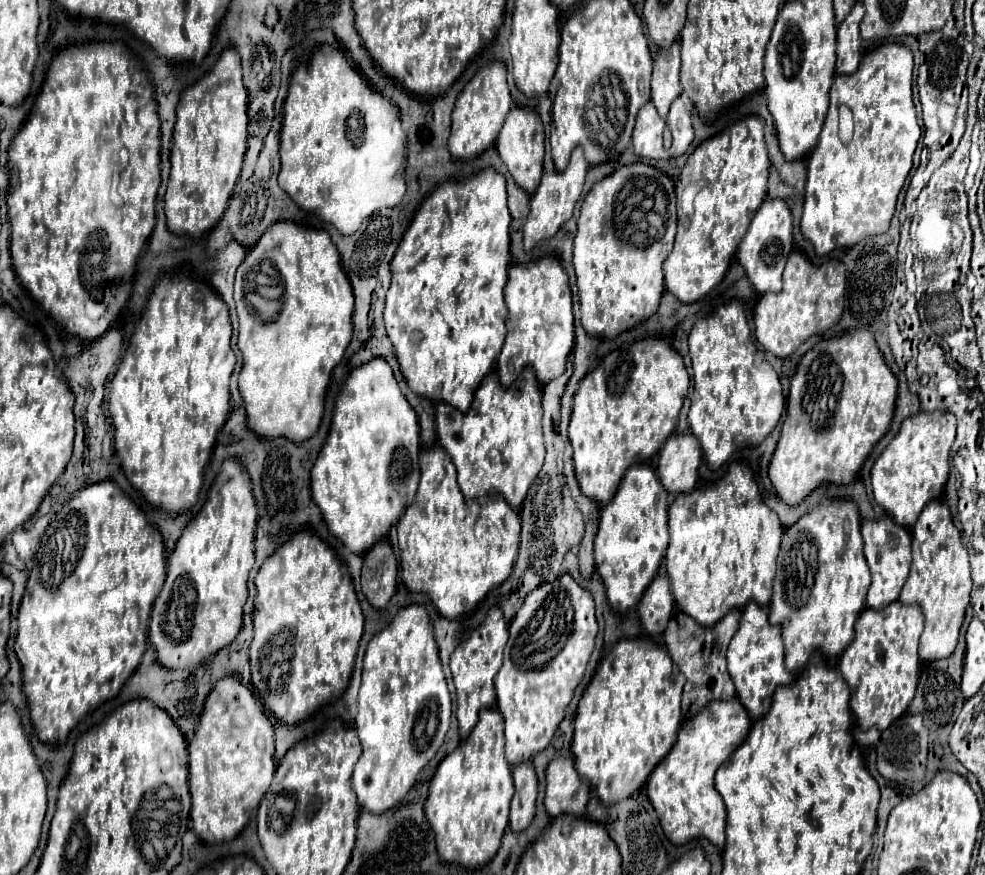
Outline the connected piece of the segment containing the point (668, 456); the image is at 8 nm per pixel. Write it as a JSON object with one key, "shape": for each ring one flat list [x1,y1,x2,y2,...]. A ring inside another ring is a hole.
{"shape":[[692,433,672,435,658,455,658,479,668,493,692,491,698,481,702,447]]}

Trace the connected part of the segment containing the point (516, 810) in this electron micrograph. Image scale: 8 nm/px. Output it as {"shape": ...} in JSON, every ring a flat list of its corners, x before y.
{"shape":[[530,761,516,765,512,769,512,777,514,777,516,791,510,803,510,827,518,833,524,831,534,817,538,781,534,773,534,765]]}

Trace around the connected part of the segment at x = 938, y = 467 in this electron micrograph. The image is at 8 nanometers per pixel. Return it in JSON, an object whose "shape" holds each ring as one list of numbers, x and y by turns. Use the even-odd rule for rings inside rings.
{"shape":[[950,411,918,413,902,421,900,431,872,467,874,499,902,527,912,527,922,509,942,497,950,473,950,449,956,439,956,415]]}

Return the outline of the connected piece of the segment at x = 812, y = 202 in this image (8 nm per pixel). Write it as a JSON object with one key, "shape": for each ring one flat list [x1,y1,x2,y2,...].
{"shape":[[880,45,862,57,858,71,852,75,834,75,828,115,818,145,812,149,806,161,806,199,800,221,804,237,812,241,818,255,826,255,836,247,852,247,868,235,880,235,888,231,898,193,912,169,912,155,916,151,918,139,920,127,912,101,912,51,906,45]]}

